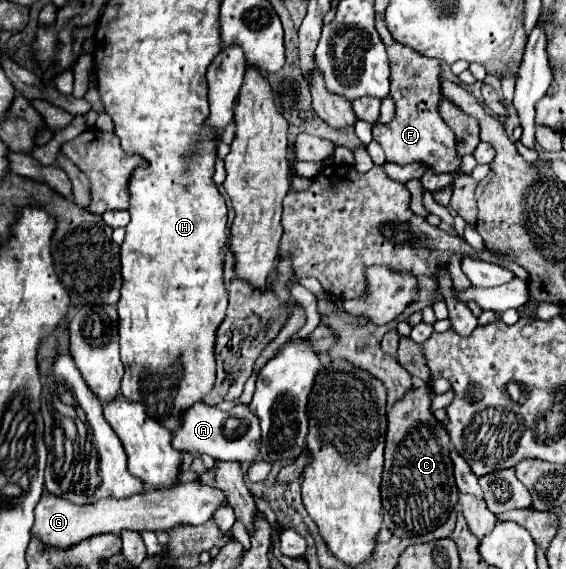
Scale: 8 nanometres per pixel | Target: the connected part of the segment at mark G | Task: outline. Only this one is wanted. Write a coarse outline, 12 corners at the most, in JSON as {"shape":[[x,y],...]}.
{"shape":[[208,482],[78,506],[46,496],[32,538],[58,550],[104,532],[208,522]]}

